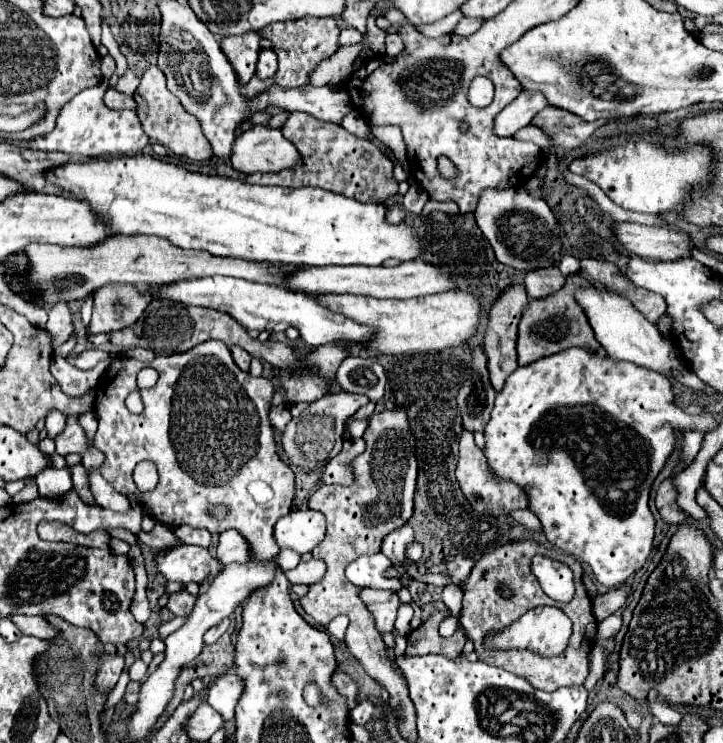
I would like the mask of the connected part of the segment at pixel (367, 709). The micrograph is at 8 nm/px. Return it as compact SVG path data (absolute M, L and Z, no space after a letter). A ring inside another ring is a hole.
M363 699L363 701L359 701L357 707L351 711L351 719L353 719L353 723L357 723L357 725L367 725L369 719L371 719L371 715L373 715L373 711L375 711L375 705L373 705L369 699Z

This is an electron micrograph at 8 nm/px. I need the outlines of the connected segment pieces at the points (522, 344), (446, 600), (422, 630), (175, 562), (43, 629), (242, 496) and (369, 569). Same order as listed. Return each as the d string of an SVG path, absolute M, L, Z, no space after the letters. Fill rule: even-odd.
M577 273L567 277L567 283L561 291L555 295L549 295L545 299L531 299L529 307L523 313L523 319L519 323L519 339L517 339L517 353L519 353L519 365L525 367L527 363L533 363L535 359L543 359L547 355L555 355L557 351L565 351L569 347L583 347L589 353L595 353L601 345L597 343L593 329L587 321L587 315L577 305L573 293L577 287L589 285L589 279L585 273Z
M447 585L447 587L443 587L439 601L445 605L445 609L449 609L453 615L457 615L461 611L461 597L463 597L463 591L459 585Z
M435 611L427 623L423 623L419 629L411 631L407 635L407 655L437 653L437 649L441 649L441 645L437 645L437 641L445 641L445 639L439 639L437 627L445 617L449 617L449 611ZM417 647L421 647L421 649L417 649Z
M173 547L171 551L157 551L155 561L159 571L169 581L179 581L183 585L197 583L203 585L207 579L215 579L223 565L209 555L203 547Z
M11 615L11 621L25 633L39 639L55 639L59 635L59 627L49 623L45 617L25 617L25 615Z
M207 341L187 353L157 357L151 363L117 357L101 375L95 397L95 417L99 421L95 447L105 455L101 463L101 475L115 487L115 491L123 495L139 495L143 501L143 509L155 521L169 527L203 527L209 533L223 533L225 529L235 529L247 539L247 545L253 551L251 561L271 561L279 553L279 545L273 537L273 527L279 517L291 511L295 495L295 475L291 467L287 467L287 463L283 463L277 455L275 435L269 423L273 393L275 385L269 379L251 377L233 363L231 351L227 349L227 345L223 345L223 341ZM147 365L159 373L159 379L151 389L139 389L145 409L141 415L133 415L125 407L125 397L133 389L137 389L137 373ZM139 461L153 461L159 469L159 483L153 491L143 493L133 483L133 469ZM217 505L229 509L227 517L217 519L209 515L209 509Z
M383 553L375 555L363 555L355 559L345 575L347 579L357 587L373 587L373 589L387 589L387 591L399 591L405 585L399 579L385 579L381 573L385 573L391 567L391 561Z

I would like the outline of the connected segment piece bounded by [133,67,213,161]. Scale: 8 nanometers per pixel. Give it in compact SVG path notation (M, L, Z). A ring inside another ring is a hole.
M149 67L143 73L143 77L139 81L139 87L135 89L133 99L137 101L137 115L139 115L143 131L155 143L165 145L177 157L187 157L191 161L207 161L207 159L213 157L211 145L209 145L209 141L205 139L205 135L201 131L199 119L193 117L191 113L187 113L183 109L183 105L179 103L179 99L165 87L165 75L159 67Z

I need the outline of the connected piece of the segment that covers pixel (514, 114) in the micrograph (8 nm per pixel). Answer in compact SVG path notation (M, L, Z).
M521 93L495 117L493 123L495 135L499 137L515 135L521 127L527 127L535 113L539 113L543 107L547 107L547 101L541 93Z

